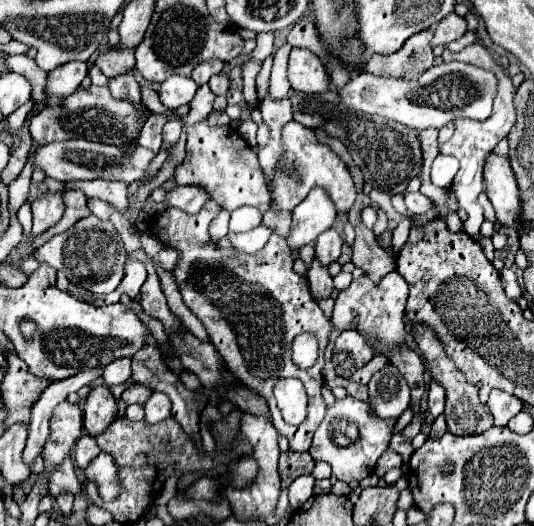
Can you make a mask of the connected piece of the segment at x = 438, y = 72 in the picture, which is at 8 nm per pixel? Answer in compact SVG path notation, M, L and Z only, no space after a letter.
M450 61L442 65L430 67L418 79L402 79L402 77L378 77L372 73L360 73L358 77L350 79L340 91L340 101L364 113L382 115L388 119L396 119L412 129L426 129L426 127L444 127L448 121L458 117L470 117L484 121L492 111L492 101L496 97L496 77L492 71L484 71L480 67L472 67L466 63Z

